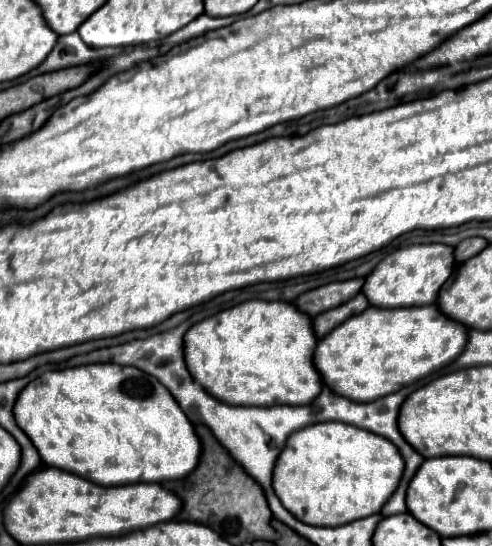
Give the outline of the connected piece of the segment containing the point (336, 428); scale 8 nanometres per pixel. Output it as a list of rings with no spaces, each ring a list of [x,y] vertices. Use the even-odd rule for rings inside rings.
[[[320,422],[306,426],[288,438],[272,470],[272,488],[280,502],[284,502],[284,508],[292,510],[300,522],[310,526],[342,526],[352,520],[378,514],[396,490],[402,472],[404,460],[390,440],[350,424]]]

